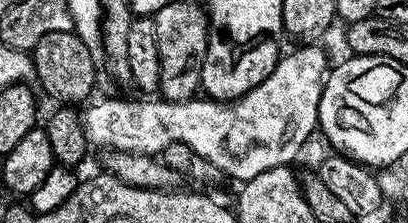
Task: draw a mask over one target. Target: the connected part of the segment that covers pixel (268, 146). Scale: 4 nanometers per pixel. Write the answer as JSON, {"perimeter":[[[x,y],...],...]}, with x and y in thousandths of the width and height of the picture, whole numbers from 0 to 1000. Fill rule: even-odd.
{"perimeter":[[[775,193],[767,202],[730,206],[723,215],[723,229],[708,242],[701,233],[684,265],[681,283],[674,287],[672,318],[664,323],[640,377],[613,399],[603,426],[569,462],[532,457],[510,439],[502,439],[502,448],[493,444],[495,435],[475,435],[458,453],[414,453],[390,435],[343,435],[346,444],[331,444],[326,453],[316,444],[262,444],[248,462],[238,462],[223,475],[213,498],[206,493],[201,520],[213,637],[225,655],[248,646],[277,650],[272,659],[294,682],[341,686],[360,700],[395,695],[404,664],[414,659],[417,641],[449,637],[456,655],[466,659],[468,673],[478,677],[483,695],[493,695],[495,709],[522,731],[522,740],[537,758],[539,780],[581,807],[581,821],[605,816],[615,798],[627,794],[627,785],[635,785],[635,776],[645,776],[645,767],[654,767],[679,744],[711,744],[735,686],[752,623],[765,605],[767,587],[775,592],[775,578],[779,574],[784,435],[792,422],[792,377],[799,363],[799,336],[811,291],[792,211],[794,206]]]}

